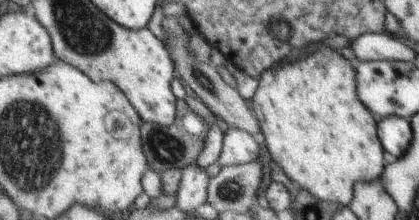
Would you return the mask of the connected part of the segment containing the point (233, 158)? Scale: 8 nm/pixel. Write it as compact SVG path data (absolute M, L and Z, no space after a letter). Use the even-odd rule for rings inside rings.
M228 129L223 136L223 146L218 158L221 166L244 164L258 158L258 144L250 133Z

